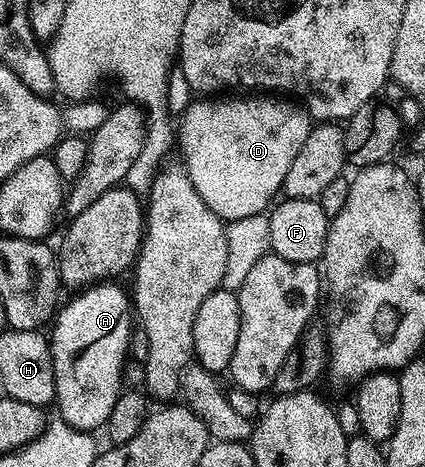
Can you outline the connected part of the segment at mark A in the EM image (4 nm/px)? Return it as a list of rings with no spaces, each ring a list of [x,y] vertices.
[[[94,283],[83,288],[70,302],[63,304],[52,318],[54,330],[49,330],[50,354],[54,368],[56,391],[54,401],[60,412],[61,420],[74,429],[87,431],[101,430],[105,426],[108,415],[112,415],[112,407],[119,393],[123,392],[122,369],[128,360],[129,343],[132,332],[132,297],[118,283]]]

